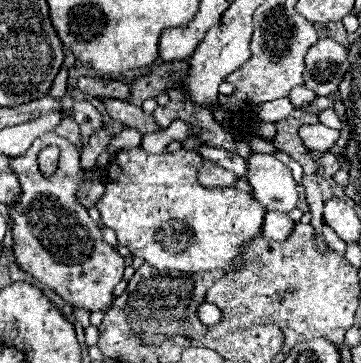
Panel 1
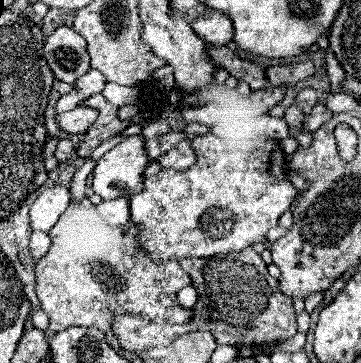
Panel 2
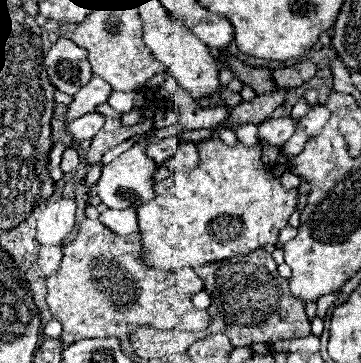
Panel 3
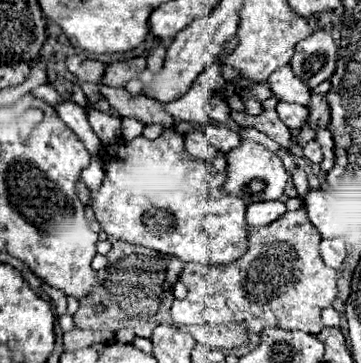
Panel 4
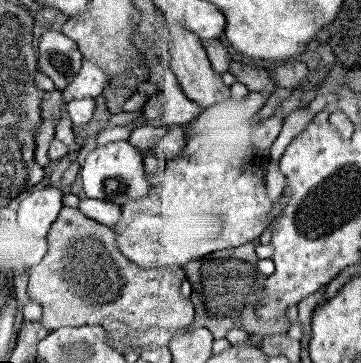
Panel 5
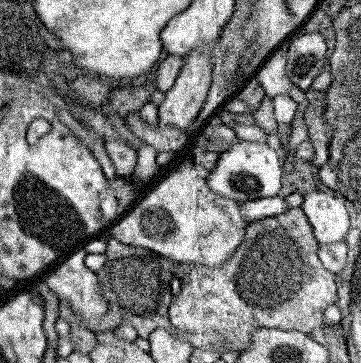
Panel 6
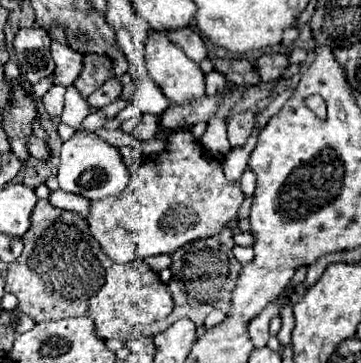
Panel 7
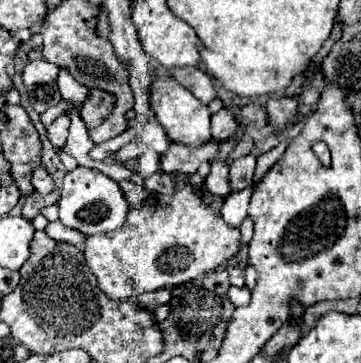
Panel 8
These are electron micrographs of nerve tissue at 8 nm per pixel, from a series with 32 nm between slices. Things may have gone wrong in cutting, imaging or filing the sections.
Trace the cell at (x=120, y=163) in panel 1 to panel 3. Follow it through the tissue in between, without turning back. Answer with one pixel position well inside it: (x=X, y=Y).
(x=238, y=202)

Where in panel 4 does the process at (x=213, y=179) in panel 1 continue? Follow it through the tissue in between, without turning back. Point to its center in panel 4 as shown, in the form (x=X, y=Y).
(x=196, y=147)

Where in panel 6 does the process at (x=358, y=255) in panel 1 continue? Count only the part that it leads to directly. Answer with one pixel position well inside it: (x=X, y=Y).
(x=332, y=257)

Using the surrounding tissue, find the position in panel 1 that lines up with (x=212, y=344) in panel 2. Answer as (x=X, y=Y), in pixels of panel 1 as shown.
(x=183, y=360)

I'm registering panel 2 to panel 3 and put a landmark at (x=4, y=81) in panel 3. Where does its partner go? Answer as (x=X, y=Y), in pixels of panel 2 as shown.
(x=1, y=67)

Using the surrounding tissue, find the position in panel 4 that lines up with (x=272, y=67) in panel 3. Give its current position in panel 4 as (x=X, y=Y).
(x=109, y=59)

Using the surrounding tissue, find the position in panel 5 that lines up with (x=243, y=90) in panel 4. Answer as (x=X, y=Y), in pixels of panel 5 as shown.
(x=129, y=89)

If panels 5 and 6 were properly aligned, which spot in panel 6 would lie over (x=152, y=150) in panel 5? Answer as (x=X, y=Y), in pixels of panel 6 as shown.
(x=210, y=146)

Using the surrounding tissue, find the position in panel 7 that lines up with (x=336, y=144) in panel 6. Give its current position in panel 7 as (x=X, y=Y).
(x=2, y=138)

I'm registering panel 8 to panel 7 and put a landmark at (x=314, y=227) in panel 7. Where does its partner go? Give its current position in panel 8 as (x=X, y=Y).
(x=312, y=273)

